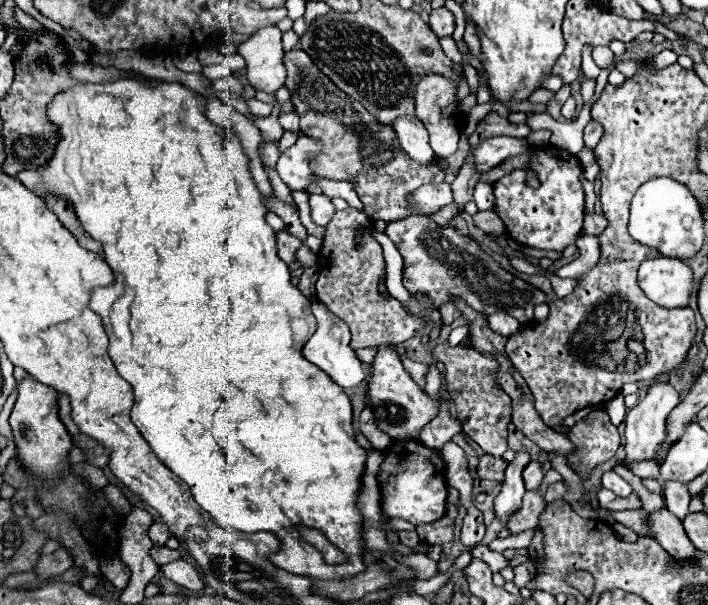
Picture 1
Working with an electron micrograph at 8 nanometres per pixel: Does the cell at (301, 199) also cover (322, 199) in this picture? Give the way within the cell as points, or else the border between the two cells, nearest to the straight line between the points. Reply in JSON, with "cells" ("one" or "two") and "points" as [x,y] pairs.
{"cells":"two","points":[[309,195],[311,217],[314,221],[314,224],[317,224],[321,227],[327,227]]}

